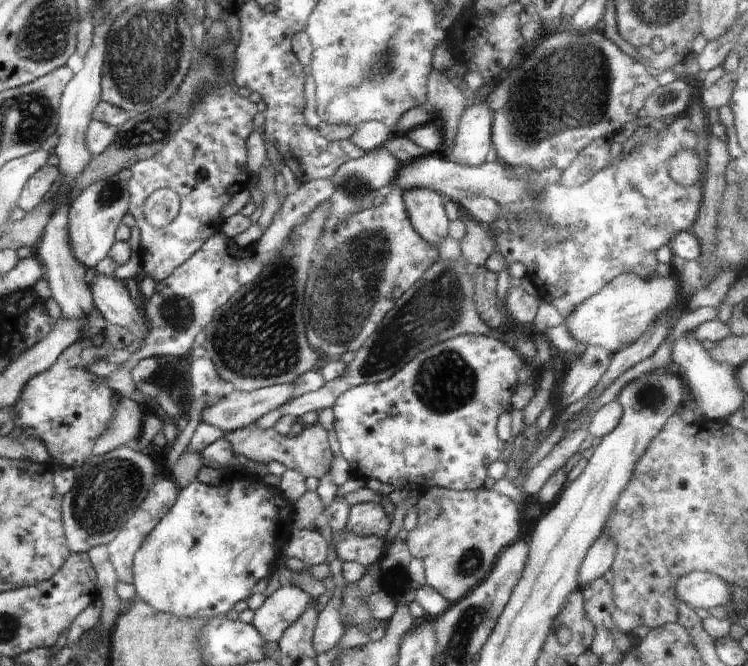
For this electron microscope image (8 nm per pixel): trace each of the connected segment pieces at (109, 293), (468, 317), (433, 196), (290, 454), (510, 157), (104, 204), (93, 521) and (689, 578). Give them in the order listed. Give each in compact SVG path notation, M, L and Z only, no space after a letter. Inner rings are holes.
M98 274L90 284L94 306L108 323L128 328L135 338L142 343L148 325L130 297L123 280L116 280Z
M439 258L424 271L419 279L420 282L414 283L408 292L396 299L394 306L382 318L379 327L355 351L354 359L347 364L342 375L325 382L322 388L314 392L301 394L285 402L279 406L282 414L300 418L310 411L319 413L322 409L331 409L334 402L350 388L386 380L423 350L461 334L491 336L508 341L523 360L529 363L537 353L534 342L530 340L529 330L505 335L488 328L475 310L474 280L470 276L470 268L462 258L458 262L448 262ZM418 294L428 294L428 296L418 296Z
M406 188L401 191L406 214L414 230L428 244L439 246L448 235L445 199L430 188Z
M256 424L248 427L236 429L224 434L224 438L230 442L234 454L246 456L255 462L268 464L273 460L281 462L288 469L298 470L305 479L309 476L314 478L324 478L326 472L330 470L332 459L332 450L328 443L328 434L320 425L304 427L304 430L294 438L286 435L280 435L273 427L268 429L260 428Z
M596 28L558 32L540 39L534 46L538 46L536 52L526 58L522 66L507 70L502 82L489 92L485 102L492 110L492 156L507 167L526 166L534 172L542 172L546 168L563 171L580 154L578 150L566 152L566 136L574 140L586 138L582 146L600 139L612 142L616 130L638 117L645 99L660 85L642 63L622 52Z
M117 175L102 178L90 186L86 186L80 196L70 203L68 212L68 240L74 258L88 268L96 268L98 262L108 256L110 248L117 241L115 232L122 218L129 212L130 194L128 181L119 179Z
M134 445L117 448L102 455L94 455L88 459L84 466L77 470L74 488L62 497L61 513L64 536L70 553L87 553L96 546L107 545L116 538L140 503L146 498L147 492L152 488L158 477L156 466L150 457Z
M692 571L674 584L674 594L678 600L692 608L714 608L732 603L732 592L727 581L710 572Z

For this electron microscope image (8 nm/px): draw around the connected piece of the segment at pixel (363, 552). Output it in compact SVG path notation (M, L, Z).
M342 532L336 544L337 555L343 561L354 561L370 568L381 560L385 550L384 538L375 536L354 536Z

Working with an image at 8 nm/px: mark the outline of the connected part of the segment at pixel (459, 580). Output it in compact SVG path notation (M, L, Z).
M432 486L422 497L418 497L418 524L408 532L405 538L410 556L422 560L425 568L426 585L440 592L452 605L464 598L486 577L506 546L526 535L521 518L521 509L510 497L482 487L476 490L455 491L447 488Z

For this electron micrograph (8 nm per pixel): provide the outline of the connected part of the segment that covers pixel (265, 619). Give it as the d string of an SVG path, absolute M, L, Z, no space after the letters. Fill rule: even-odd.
M298 585L281 586L255 611L252 626L264 642L278 642L284 631L308 610L311 596Z

